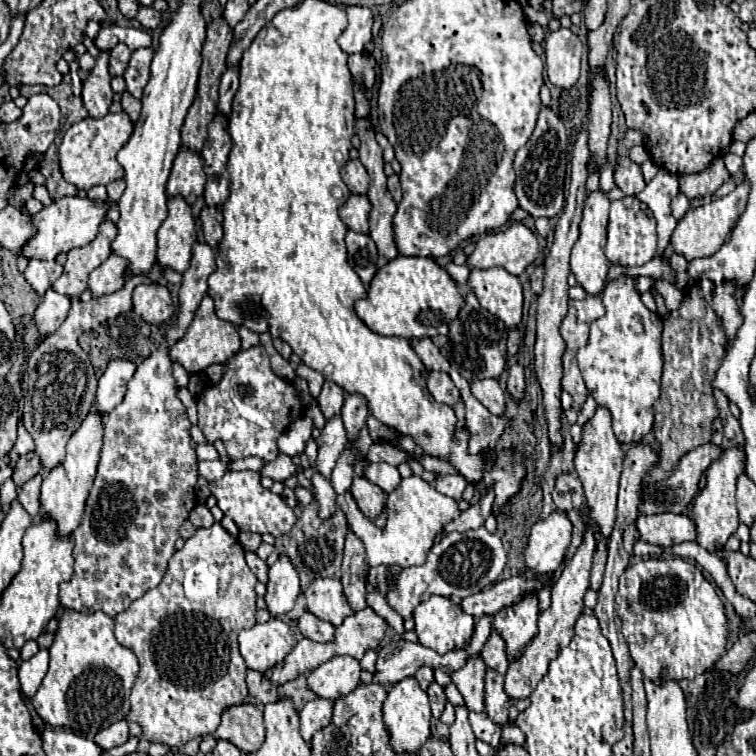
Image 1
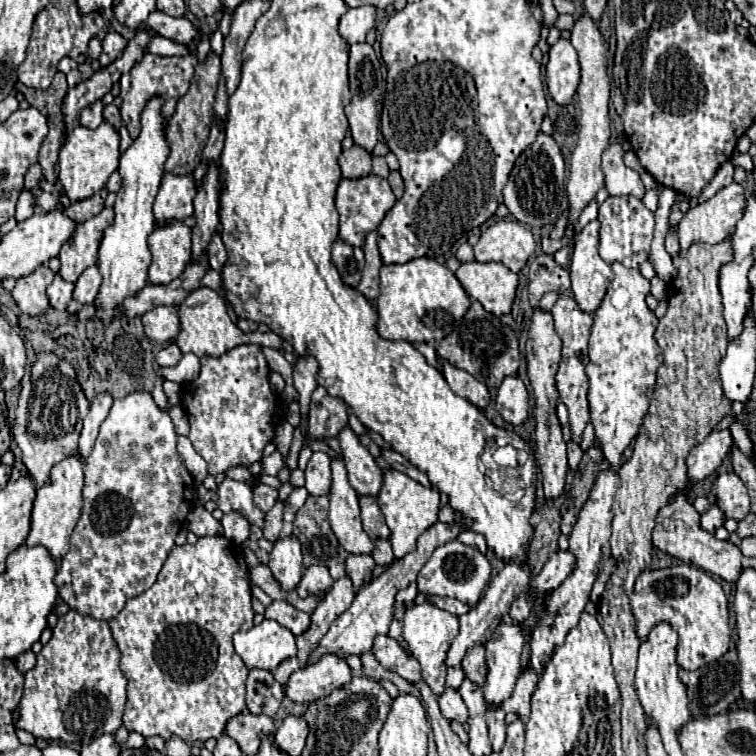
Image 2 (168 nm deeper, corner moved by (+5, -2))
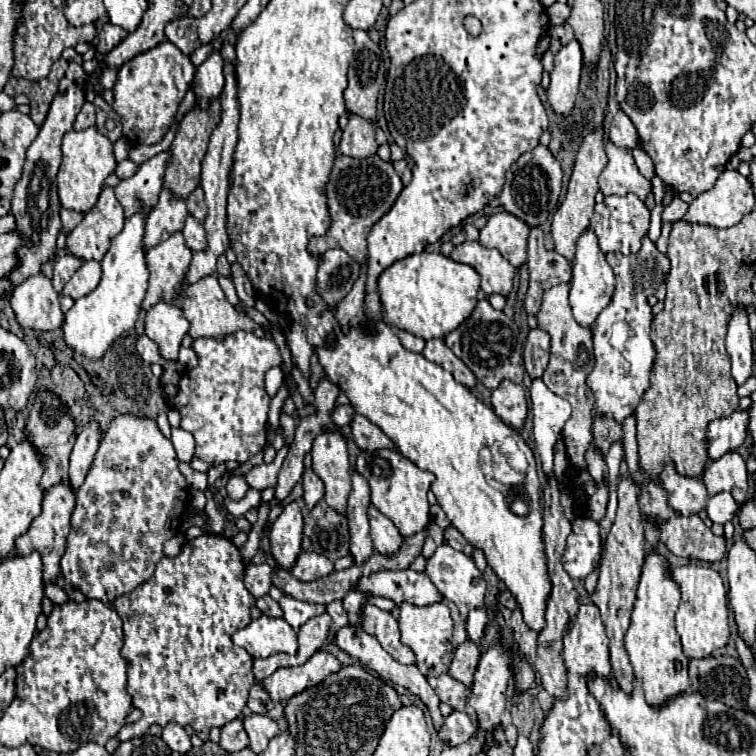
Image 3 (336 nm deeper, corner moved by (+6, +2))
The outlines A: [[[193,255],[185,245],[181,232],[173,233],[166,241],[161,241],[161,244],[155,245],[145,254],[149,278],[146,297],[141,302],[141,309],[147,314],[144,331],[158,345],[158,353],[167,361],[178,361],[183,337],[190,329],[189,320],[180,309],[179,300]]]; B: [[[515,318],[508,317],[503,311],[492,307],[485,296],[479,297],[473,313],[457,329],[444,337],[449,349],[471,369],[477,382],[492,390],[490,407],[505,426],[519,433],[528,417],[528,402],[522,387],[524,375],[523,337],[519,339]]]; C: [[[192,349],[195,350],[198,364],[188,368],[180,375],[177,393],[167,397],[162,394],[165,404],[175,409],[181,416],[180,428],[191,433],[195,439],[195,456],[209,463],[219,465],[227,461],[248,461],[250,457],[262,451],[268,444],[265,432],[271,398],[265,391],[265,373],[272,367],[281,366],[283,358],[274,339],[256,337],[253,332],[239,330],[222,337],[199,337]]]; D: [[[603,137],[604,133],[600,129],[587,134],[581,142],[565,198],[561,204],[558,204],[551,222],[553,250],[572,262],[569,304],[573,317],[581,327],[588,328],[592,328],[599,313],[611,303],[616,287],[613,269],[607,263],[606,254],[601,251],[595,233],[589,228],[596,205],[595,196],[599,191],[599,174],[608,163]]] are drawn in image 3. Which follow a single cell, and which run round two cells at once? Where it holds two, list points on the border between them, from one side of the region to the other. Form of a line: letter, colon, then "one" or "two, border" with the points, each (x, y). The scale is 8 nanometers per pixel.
A: two, border (178, 304), (161, 300), (146, 311)
B: two, border (520, 384), (506, 377), (492, 390)
C: one
D: two, border (588, 228), (576, 241), (572, 261)

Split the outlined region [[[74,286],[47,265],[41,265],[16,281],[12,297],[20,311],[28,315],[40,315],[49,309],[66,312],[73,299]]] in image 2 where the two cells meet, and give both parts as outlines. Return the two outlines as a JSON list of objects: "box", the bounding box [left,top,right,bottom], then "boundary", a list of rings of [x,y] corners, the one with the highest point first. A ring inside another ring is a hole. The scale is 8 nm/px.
[{"box":[12,265,56,316],"boundary":[[[41,265],[30,275],[20,277],[16,281],[12,297],[22,313],[33,316],[50,309],[46,292],[56,274],[47,265]]]},{"box":[46,274,75,312],"boundary":[[[56,274],[46,292],[49,308],[59,312],[66,312],[68,303],[73,299],[74,286],[75,284],[63,281],[62,277]]]}]

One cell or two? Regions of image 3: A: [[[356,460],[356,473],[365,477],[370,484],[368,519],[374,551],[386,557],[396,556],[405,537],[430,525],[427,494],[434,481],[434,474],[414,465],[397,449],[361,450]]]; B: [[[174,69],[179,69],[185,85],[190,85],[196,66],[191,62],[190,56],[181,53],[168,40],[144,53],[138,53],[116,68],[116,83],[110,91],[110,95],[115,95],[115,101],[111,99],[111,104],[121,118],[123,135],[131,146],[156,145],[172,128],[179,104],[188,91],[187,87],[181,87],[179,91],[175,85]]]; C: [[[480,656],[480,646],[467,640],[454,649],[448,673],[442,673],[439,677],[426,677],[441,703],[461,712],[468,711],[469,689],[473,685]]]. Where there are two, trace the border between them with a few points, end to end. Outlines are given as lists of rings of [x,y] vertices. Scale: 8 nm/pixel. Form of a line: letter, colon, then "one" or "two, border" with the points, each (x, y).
A: two, border (370, 506), (374, 506), (384, 514), (404, 537)
B: one
C: two, border (447, 674), (456, 678), (468, 689)

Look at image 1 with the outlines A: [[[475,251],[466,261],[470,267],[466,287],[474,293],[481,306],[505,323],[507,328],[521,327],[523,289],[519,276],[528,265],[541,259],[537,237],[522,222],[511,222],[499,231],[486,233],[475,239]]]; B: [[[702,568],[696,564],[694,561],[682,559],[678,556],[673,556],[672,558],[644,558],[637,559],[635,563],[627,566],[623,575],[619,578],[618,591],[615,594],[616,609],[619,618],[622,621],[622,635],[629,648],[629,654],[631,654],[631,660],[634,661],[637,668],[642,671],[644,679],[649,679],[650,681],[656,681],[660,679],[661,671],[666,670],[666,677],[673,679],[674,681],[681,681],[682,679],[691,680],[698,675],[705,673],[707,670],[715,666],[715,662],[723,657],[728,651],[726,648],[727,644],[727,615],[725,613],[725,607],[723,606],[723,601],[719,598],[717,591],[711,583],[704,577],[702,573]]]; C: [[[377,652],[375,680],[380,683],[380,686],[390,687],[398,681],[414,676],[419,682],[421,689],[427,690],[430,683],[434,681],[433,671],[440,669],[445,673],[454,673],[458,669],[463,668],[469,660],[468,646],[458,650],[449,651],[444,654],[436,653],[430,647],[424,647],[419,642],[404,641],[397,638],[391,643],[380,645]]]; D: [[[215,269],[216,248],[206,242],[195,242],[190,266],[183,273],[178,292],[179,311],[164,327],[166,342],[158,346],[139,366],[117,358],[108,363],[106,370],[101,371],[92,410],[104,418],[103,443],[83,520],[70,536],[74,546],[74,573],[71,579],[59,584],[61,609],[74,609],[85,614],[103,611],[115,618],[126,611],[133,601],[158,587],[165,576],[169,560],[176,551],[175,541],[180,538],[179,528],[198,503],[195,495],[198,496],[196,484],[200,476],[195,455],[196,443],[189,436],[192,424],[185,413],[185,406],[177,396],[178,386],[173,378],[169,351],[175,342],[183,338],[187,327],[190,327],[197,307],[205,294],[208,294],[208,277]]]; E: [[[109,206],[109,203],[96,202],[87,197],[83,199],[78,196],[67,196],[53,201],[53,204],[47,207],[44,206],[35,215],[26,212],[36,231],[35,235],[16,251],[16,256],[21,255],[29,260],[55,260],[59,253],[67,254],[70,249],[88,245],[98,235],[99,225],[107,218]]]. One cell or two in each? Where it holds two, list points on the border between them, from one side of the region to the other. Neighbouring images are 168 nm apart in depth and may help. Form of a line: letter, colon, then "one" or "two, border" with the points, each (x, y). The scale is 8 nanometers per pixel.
A: two, border (470, 268), (502, 266), (518, 276)
B: one
C: two, border (434, 669), (423, 665), (414, 675)
D: two, border (136, 366), (126, 384), (122, 400), (103, 417)
E: one

